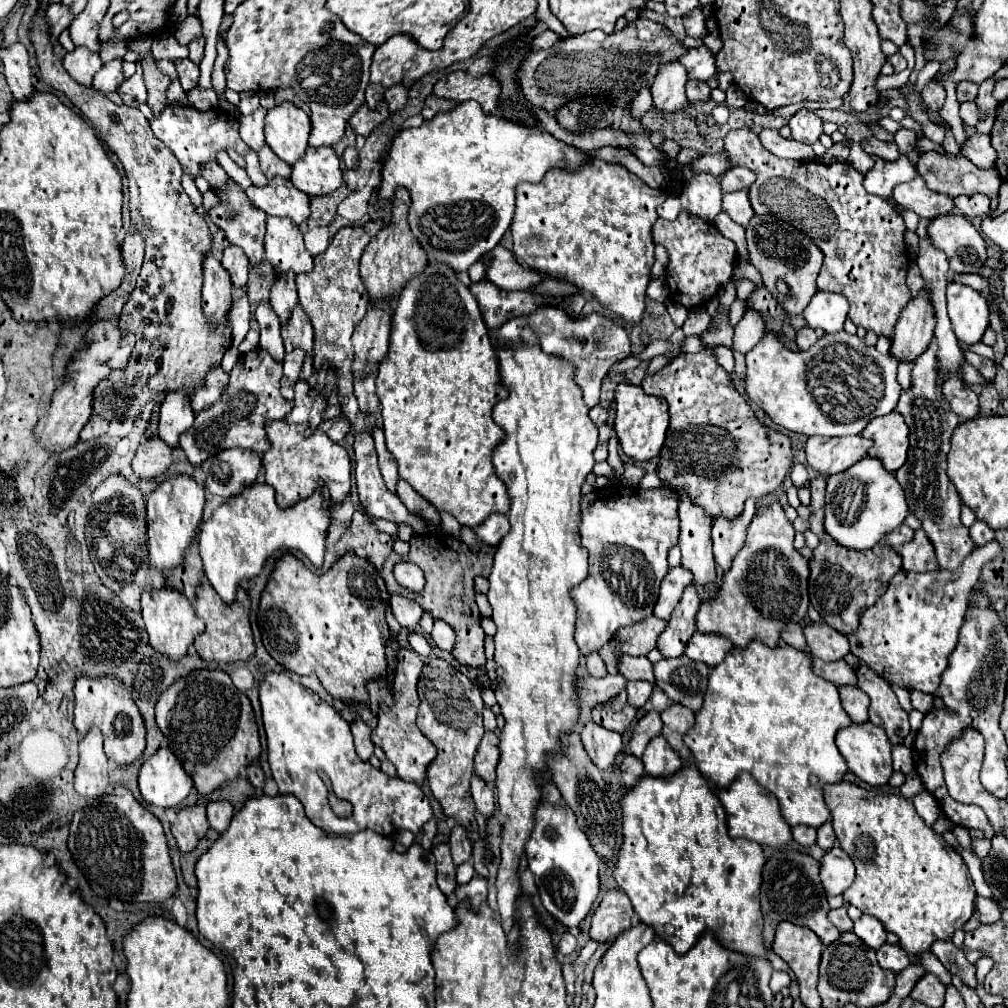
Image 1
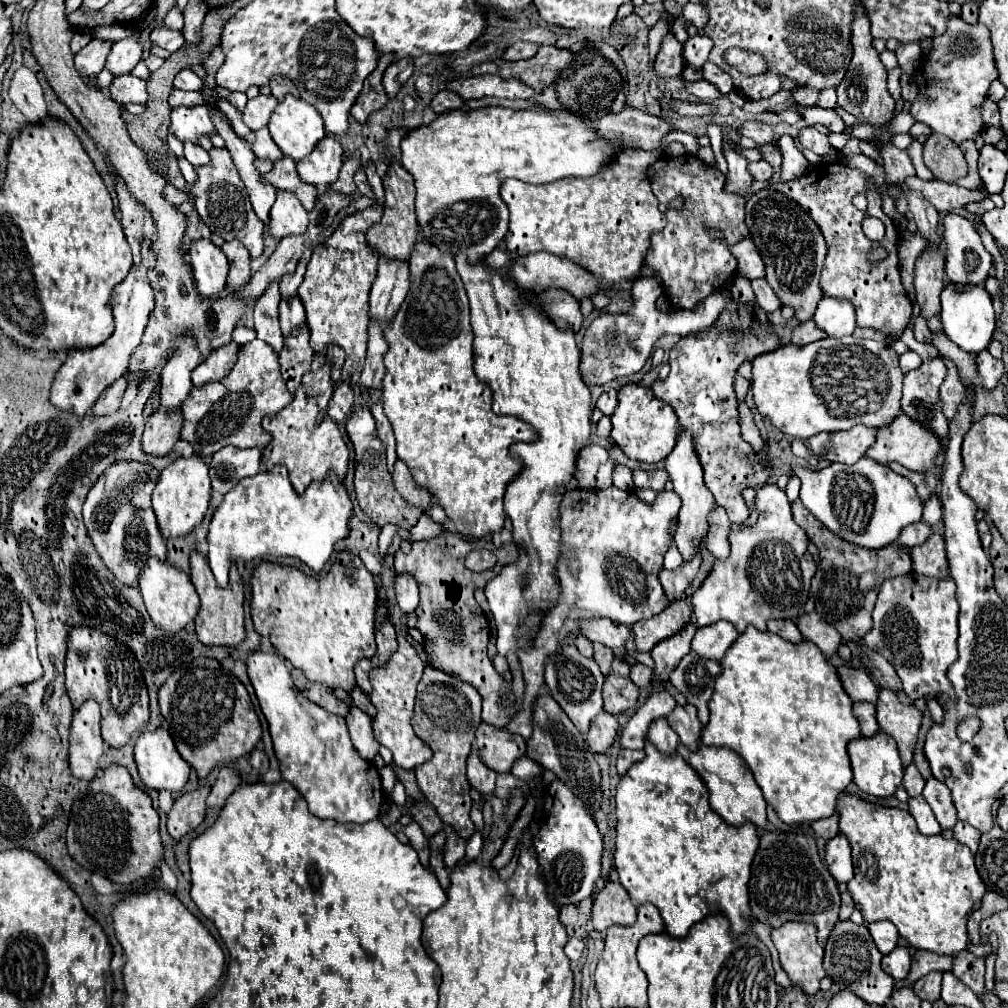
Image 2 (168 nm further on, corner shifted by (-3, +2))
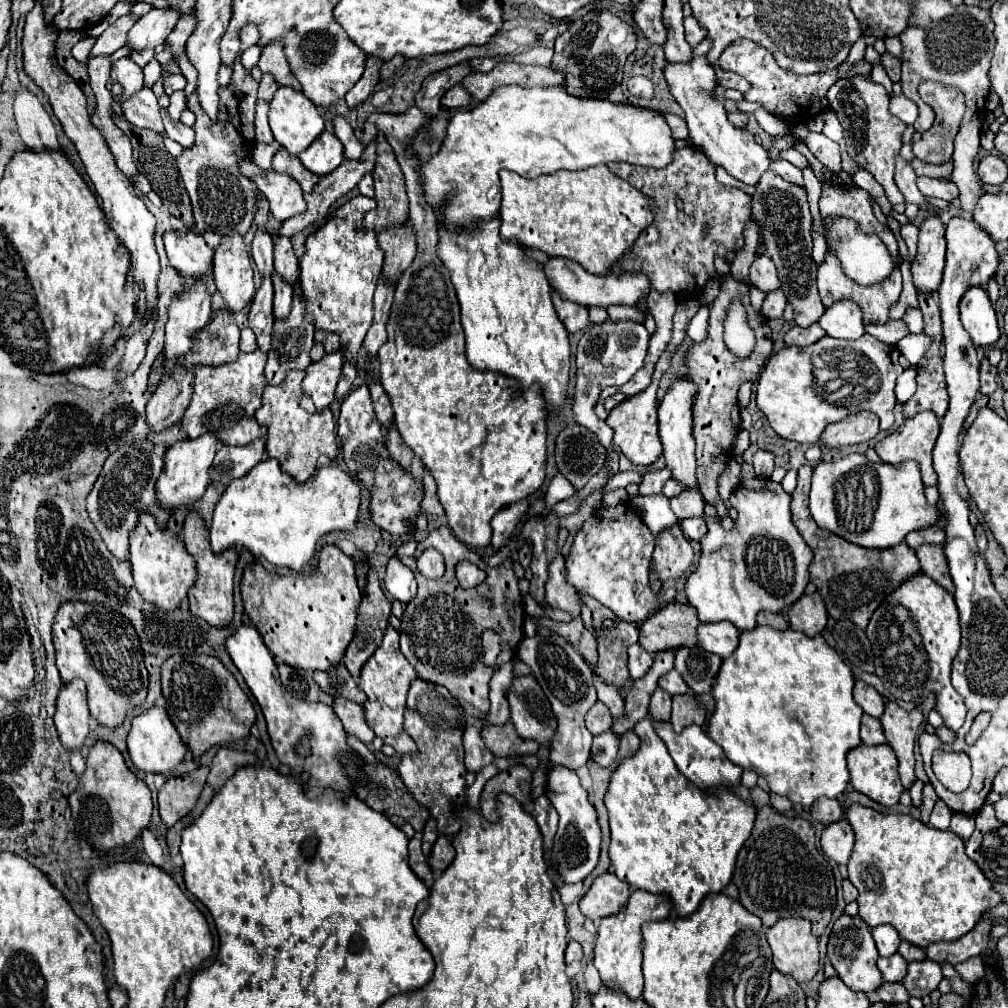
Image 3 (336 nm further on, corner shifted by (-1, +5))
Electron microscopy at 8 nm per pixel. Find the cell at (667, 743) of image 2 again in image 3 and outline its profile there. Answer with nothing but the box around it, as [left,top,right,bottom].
[649,688,671,722]

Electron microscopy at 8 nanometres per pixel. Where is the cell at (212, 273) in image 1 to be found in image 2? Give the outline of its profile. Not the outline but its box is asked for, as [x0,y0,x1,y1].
[187,239,229,299]

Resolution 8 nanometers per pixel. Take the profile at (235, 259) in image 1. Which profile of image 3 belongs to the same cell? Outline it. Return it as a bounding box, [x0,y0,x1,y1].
[213,236,255,310]

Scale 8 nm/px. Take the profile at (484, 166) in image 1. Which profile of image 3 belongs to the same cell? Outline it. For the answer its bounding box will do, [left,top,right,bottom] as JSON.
[419,86,673,232]

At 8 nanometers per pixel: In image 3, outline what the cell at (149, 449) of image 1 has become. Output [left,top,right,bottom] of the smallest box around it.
[147,368,193,432]

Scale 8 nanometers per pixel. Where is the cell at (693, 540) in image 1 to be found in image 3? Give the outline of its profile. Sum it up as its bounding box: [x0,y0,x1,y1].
[659,378,699,490]

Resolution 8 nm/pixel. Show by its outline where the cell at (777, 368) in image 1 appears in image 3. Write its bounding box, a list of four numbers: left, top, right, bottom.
[757,334,901,444]

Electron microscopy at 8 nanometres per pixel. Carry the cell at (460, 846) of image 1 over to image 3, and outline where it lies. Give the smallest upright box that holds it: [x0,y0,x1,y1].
[429,836,455,870]

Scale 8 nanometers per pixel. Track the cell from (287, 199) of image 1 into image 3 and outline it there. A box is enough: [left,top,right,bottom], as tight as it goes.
[273,148,319,194]

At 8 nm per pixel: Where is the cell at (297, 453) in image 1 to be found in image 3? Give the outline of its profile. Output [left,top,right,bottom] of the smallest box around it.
[255,372,339,482]

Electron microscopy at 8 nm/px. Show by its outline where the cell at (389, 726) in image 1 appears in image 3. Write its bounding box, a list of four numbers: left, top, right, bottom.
[359,626,419,756]

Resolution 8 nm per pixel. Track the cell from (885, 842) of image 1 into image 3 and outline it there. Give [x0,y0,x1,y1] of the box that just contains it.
[845,804,1001,948]

